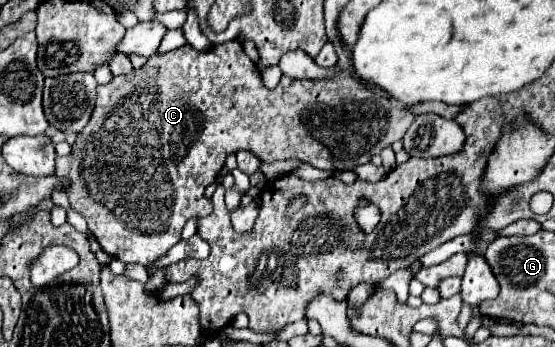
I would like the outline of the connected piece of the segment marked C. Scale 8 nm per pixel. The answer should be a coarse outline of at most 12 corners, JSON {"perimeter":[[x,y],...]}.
{"perimeter":[[243,45],[97,87],[57,173],[151,263],[229,153],[365,165],[415,115],[337,69],[267,89]]}

